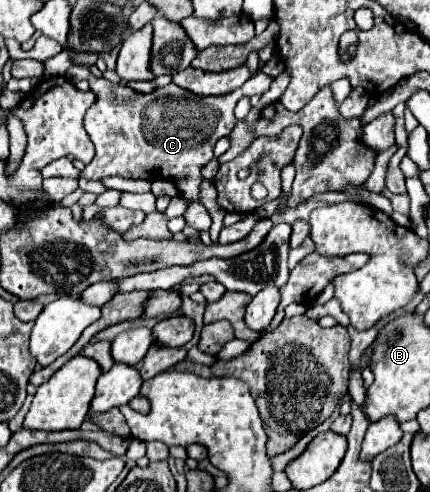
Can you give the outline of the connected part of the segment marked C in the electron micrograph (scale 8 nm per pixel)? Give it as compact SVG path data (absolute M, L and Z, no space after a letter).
M69 67L67 79L71 83L77 83L81 79L89 81L89 87L97 95L95 105L91 105L85 113L85 129L95 141L95 157L85 167L85 171L77 170L73 162L66 157L57 161L51 161L43 169L43 177L85 177L93 181L101 181L109 175L119 175L127 179L171 179L179 185L179 195L187 201L185 211L185 223L197 231L205 229L209 231L211 217L207 209L199 201L199 189L201 189L201 169L213 159L213 147L221 137L227 137L233 127L237 125L237 119L233 115L233 109L241 97L251 95L263 95L269 85L271 77L265 73L257 73L251 77L243 87L237 91L231 91L227 95L195 95L187 89L177 87L175 83L169 83L167 87L159 87L151 93L137 93L121 83L111 83L107 79L97 79L87 67Z

